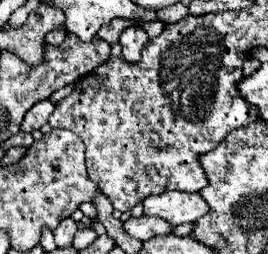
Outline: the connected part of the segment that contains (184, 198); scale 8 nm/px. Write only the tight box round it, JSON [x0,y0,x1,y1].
[144,191,210,225]

